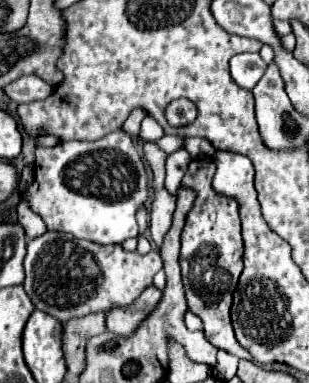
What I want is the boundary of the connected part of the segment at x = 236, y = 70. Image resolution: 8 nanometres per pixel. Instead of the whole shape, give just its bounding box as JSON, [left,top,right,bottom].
[230,53,266,89]

